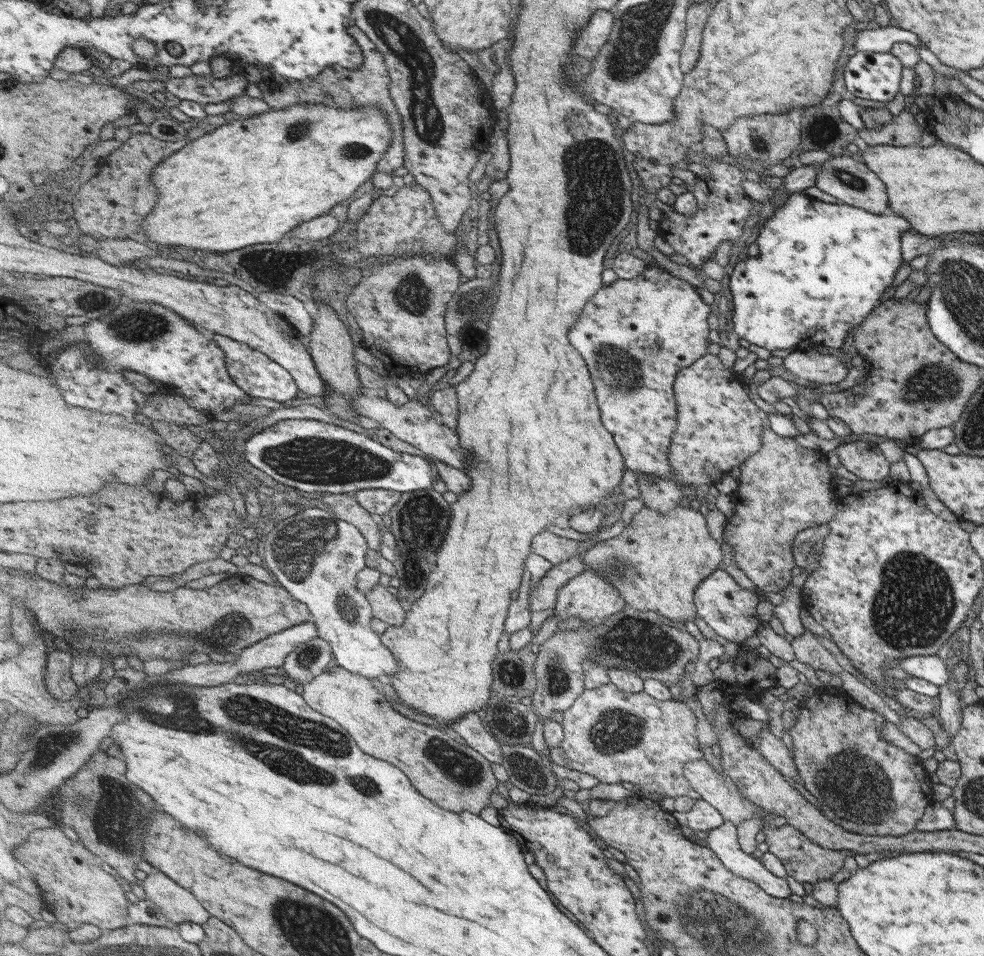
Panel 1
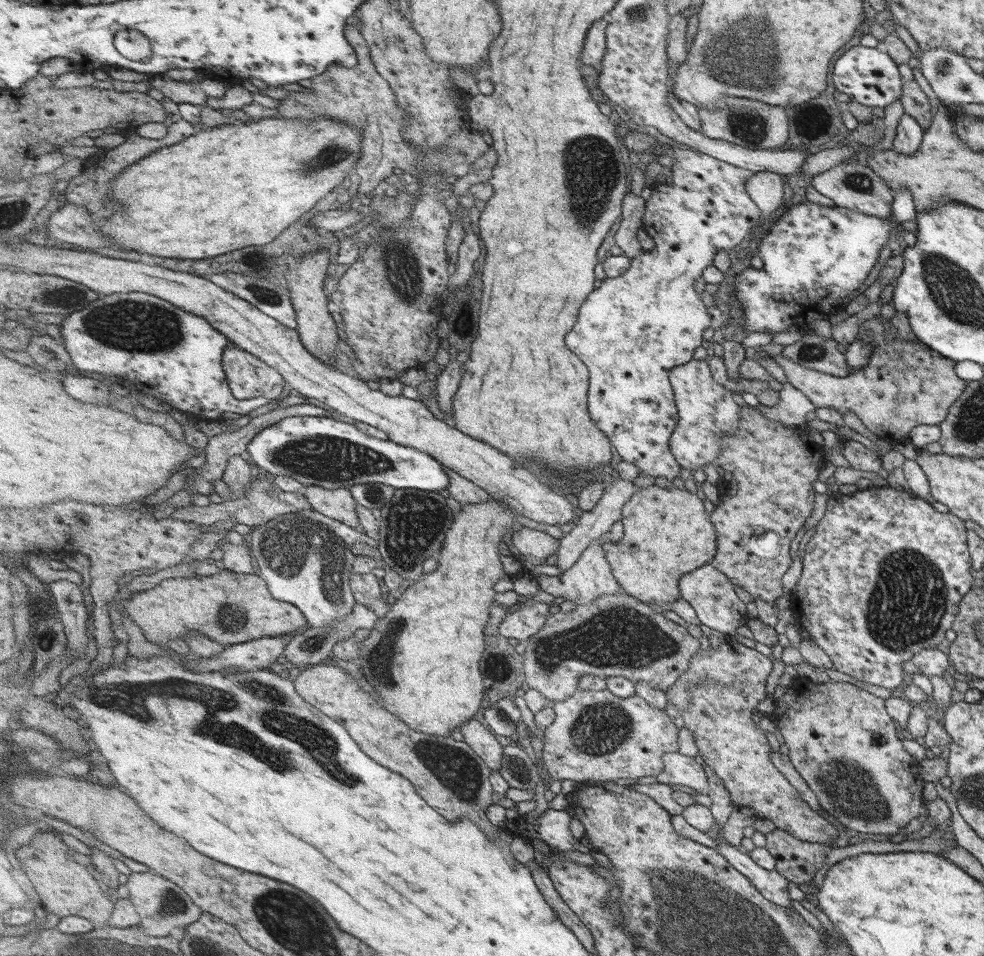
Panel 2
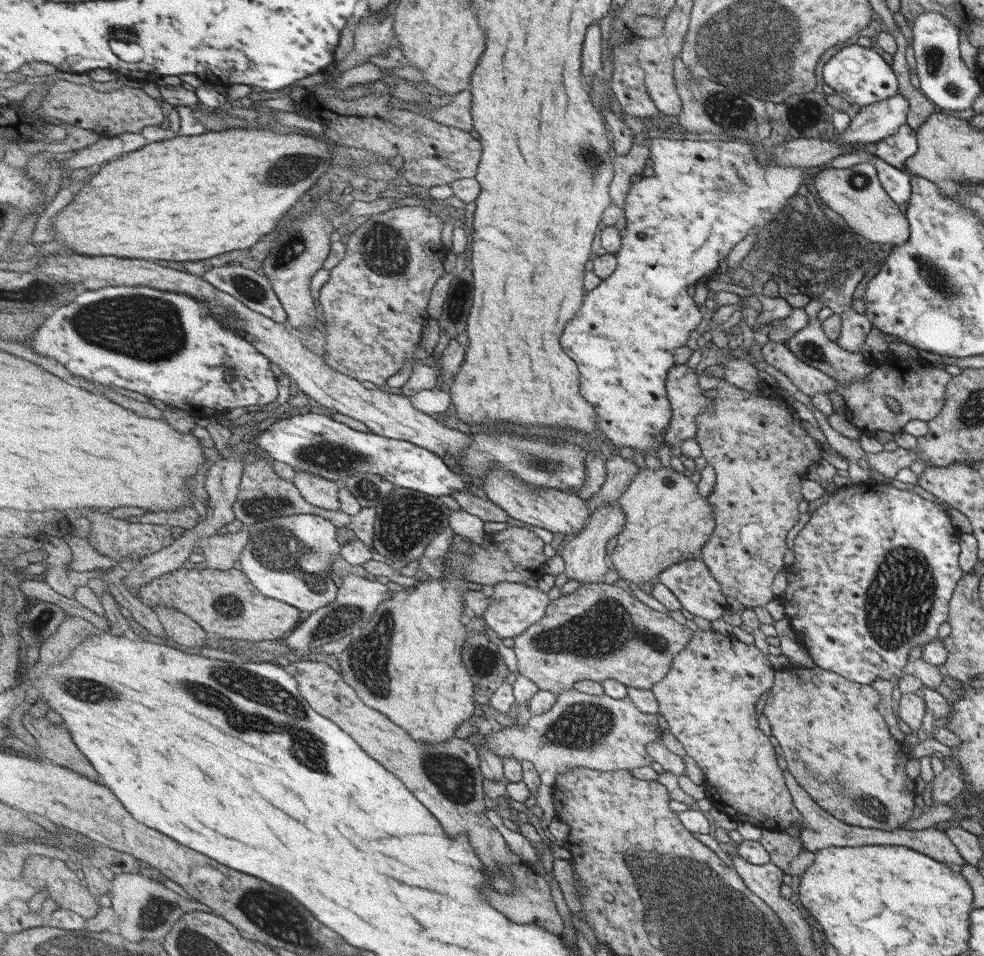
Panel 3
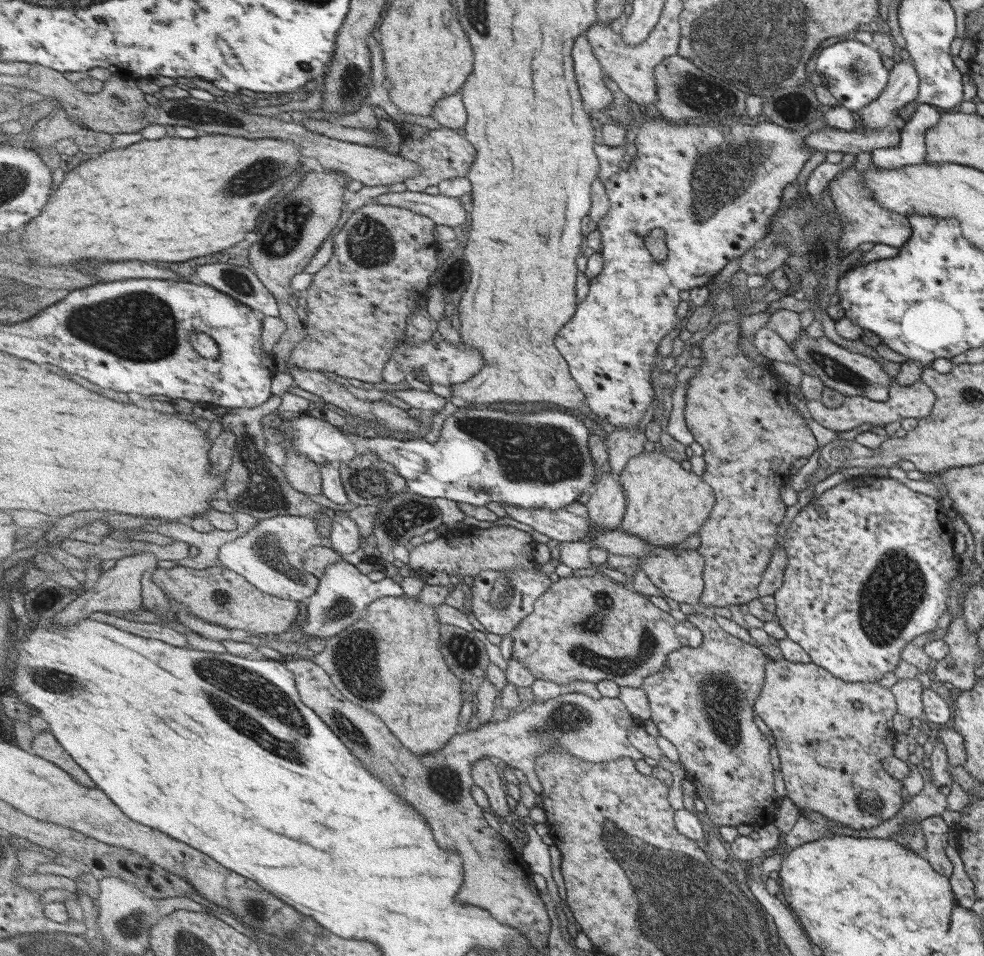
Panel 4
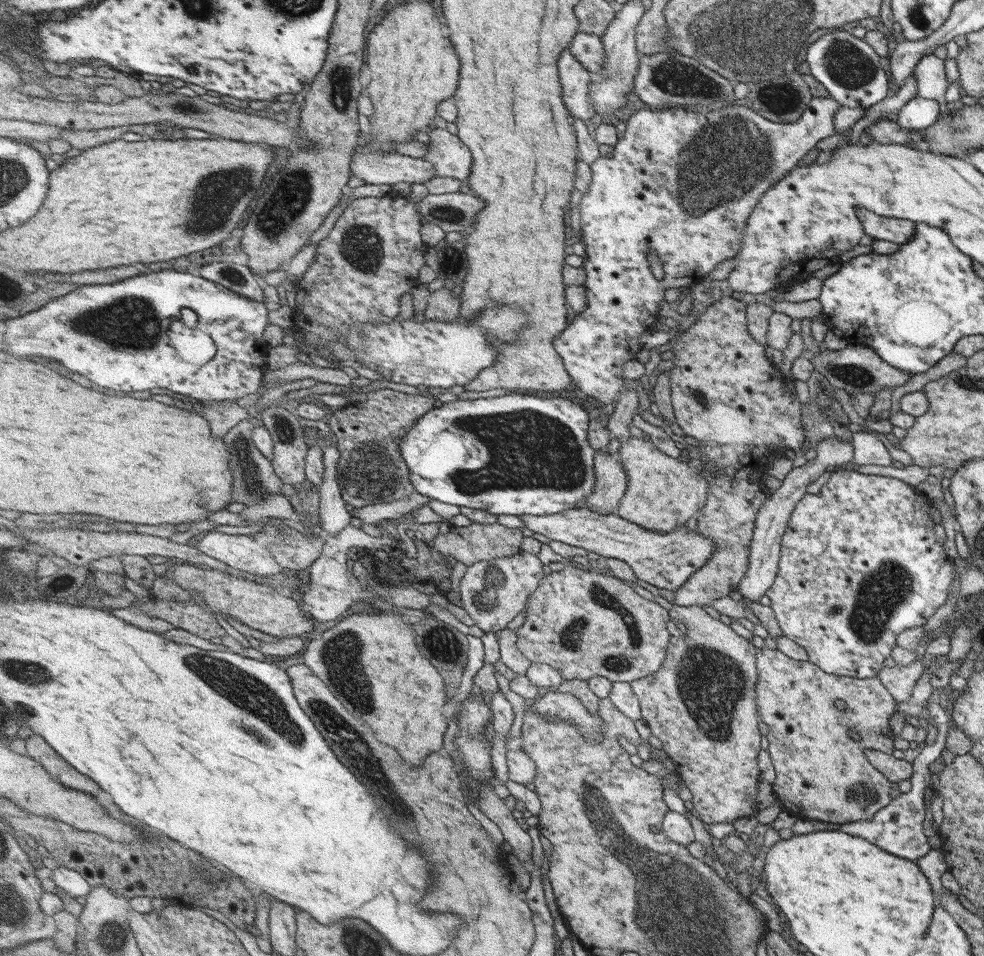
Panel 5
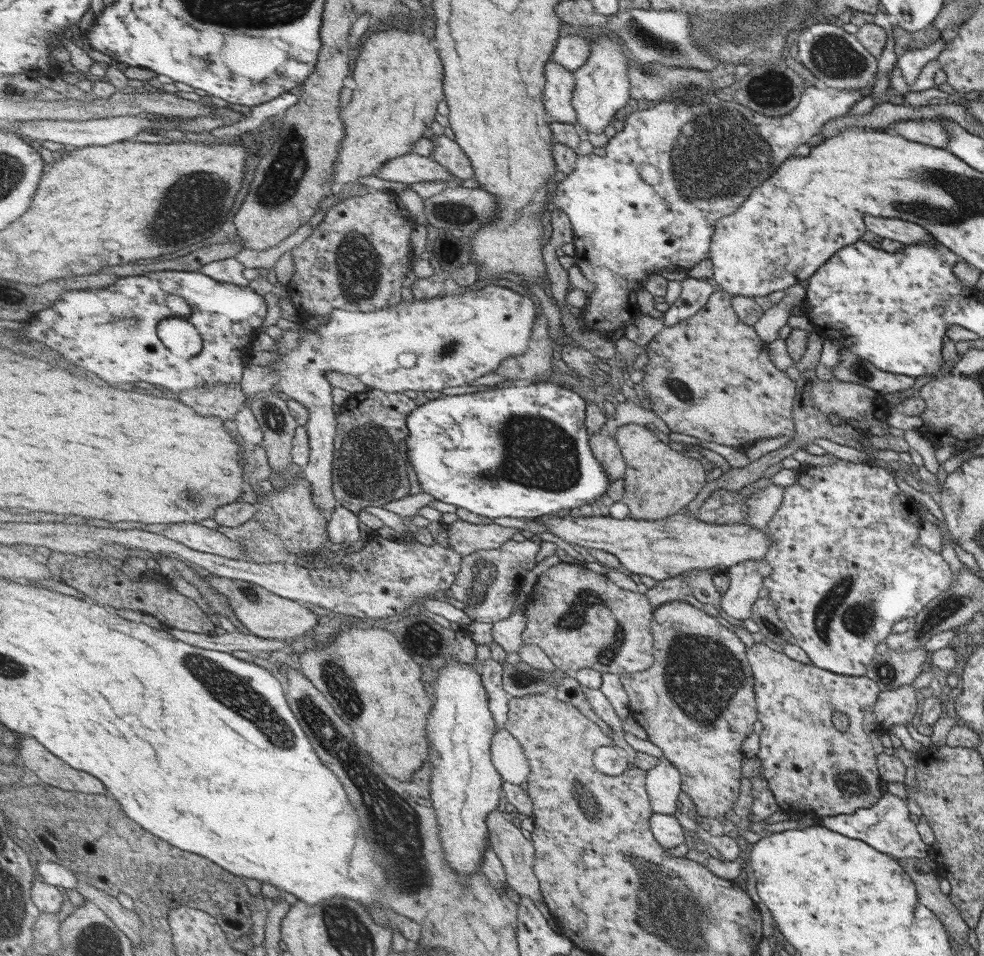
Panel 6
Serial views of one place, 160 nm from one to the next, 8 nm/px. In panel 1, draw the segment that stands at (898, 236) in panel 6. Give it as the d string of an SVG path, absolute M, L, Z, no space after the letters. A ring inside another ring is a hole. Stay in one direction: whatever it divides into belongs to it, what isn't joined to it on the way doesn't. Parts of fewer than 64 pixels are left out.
M851 155L833 157L830 162L821 164L813 183L819 191L832 196L840 204L860 207L861 210L870 211L876 215L889 212L888 194L882 182L877 178L875 173L865 167L865 164L860 164Z

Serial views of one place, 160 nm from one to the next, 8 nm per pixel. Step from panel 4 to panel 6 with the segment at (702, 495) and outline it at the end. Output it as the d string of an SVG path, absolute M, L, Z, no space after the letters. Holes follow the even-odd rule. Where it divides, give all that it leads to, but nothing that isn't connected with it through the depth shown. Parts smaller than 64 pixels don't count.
M634 423L621 425L615 438L628 464L626 475L622 478L623 494L619 501L627 506L633 519L660 520L681 512L704 488L706 470L701 468L701 460L685 457L667 448L648 428Z

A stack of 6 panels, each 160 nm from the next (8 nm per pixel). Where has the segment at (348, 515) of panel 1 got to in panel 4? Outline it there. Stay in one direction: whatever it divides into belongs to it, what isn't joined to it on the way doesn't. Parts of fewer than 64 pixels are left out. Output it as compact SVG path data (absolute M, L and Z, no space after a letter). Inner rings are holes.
M287 447L287 464L282 467L288 481L305 494L324 494L321 466L304 454Z

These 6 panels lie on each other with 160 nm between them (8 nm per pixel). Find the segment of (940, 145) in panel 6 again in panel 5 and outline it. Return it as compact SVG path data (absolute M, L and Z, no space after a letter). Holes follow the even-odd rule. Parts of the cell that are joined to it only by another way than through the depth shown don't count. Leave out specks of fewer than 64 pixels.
M887 118L869 126L867 132L871 141L880 144L924 146L923 131L905 131L900 124L888 121Z

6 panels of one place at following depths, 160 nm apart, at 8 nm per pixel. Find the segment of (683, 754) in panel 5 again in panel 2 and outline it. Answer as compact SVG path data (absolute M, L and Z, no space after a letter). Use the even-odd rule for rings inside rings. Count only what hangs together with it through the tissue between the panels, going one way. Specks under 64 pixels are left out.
M729 640L716 649L707 651L697 650L690 658L690 664L685 674L677 679L667 690L667 704L673 704L681 714L685 728L693 732L697 757L700 762L722 780L732 803L737 807L749 807L755 816L770 820L777 829L788 832L791 836L808 843L830 843L837 838L839 830L823 819L817 812L800 797L792 783L769 762L769 745L765 739L765 730L761 730L761 722L757 722L757 715L762 712L769 702L765 697L769 678L773 678L773 670L777 670L777 662L760 654L754 649L746 648L735 640Z

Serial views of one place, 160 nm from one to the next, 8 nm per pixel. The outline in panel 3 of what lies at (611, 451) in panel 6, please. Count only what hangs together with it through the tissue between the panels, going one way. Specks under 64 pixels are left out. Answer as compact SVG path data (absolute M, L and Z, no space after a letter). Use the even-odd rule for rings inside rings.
M607 502L600 506L596 512L591 513L586 527L573 541L565 543L562 558L565 562L565 574L571 580L579 581L580 585L603 583L603 578L611 569L609 556L607 555L607 542L618 536L626 523L625 513L619 503Z

